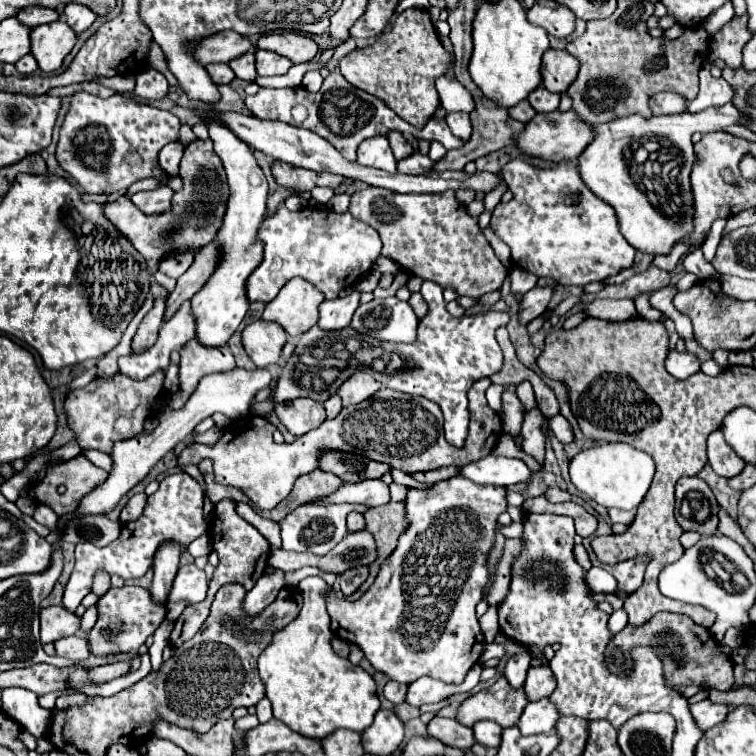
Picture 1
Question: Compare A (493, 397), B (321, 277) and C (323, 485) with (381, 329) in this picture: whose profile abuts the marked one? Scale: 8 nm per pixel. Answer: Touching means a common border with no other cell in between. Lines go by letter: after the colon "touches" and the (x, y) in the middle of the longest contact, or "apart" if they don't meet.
A: apart
B: apart
C: apart

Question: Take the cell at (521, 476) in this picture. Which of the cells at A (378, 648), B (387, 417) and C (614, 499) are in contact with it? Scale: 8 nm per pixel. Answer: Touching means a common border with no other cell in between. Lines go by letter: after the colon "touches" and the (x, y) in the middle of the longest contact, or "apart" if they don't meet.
A: touches (481, 483)
B: touches (477, 460)
C: apart

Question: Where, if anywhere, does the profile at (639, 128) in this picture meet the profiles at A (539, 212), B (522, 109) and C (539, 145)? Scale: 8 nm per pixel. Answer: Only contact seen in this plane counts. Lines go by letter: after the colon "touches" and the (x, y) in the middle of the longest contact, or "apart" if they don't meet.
A: touches (607, 203)
B: apart
C: touches (589, 142)

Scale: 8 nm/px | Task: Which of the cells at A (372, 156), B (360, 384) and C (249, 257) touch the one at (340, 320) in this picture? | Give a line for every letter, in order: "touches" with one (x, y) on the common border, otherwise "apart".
A: apart
B: apart
C: apart

